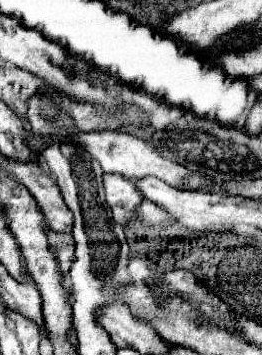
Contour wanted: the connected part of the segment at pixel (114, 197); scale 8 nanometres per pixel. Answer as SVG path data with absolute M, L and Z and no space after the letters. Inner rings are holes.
M105 175L105 193L107 203L113 209L113 219L117 225L127 227L129 215L133 215L139 205L145 201L143 193L125 177L121 175Z

